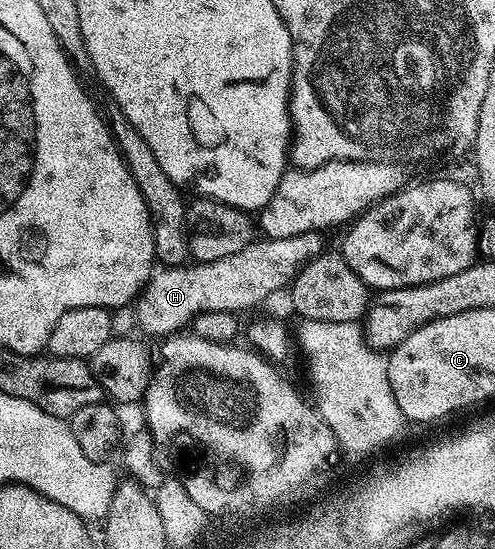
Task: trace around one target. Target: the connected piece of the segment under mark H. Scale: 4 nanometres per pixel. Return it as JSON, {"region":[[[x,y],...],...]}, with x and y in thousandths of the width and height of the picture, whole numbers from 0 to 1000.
{"region":[[[640,421],[558,437],[517,434],[503,448],[495,448],[495,455],[479,455],[479,463],[463,463],[463,470],[446,470],[438,477],[398,477],[382,488],[323,486],[297,505],[297,515],[271,548],[275,592],[325,616],[376,599],[400,568],[489,572],[497,561],[515,561],[554,532],[570,525],[574,530],[614,481],[657,457],[653,430],[651,421]]]}

